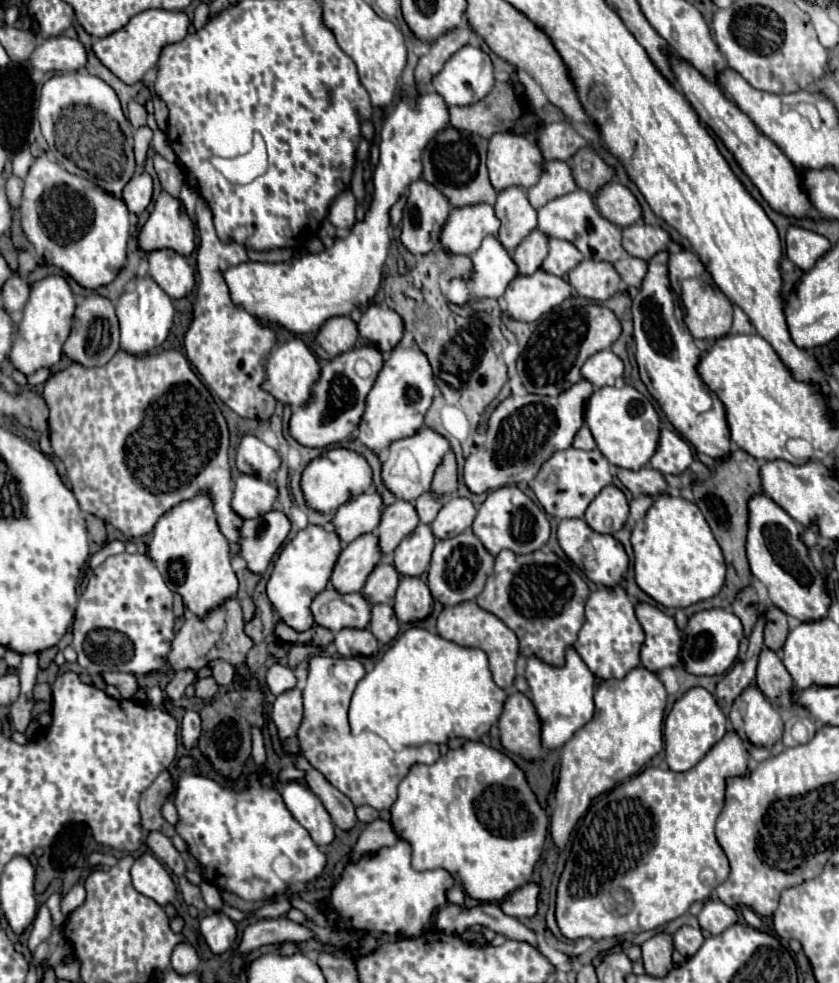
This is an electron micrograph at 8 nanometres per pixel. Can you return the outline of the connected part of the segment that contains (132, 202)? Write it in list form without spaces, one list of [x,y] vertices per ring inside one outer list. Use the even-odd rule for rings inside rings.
[[[144,171],[134,175],[124,187],[124,203],[130,213],[140,215],[152,201],[152,177]]]

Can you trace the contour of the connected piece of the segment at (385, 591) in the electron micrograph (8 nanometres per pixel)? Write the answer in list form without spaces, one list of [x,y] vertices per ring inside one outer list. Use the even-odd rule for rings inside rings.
[[[376,565],[370,573],[366,585],[364,585],[364,597],[368,603],[390,603],[394,599],[394,593],[398,589],[400,573],[394,569],[394,565]]]

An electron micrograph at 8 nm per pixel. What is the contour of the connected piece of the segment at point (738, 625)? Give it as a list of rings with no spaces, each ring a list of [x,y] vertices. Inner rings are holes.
[[[708,609],[694,613],[684,629],[684,643],[680,653],[686,671],[692,675],[724,675],[738,657],[738,645],[742,637],[742,621],[732,611]]]

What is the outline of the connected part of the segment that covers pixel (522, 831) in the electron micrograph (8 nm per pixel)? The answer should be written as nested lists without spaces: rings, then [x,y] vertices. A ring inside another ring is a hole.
[[[468,741],[464,747],[448,751],[434,765],[414,765],[398,785],[398,797],[390,807],[392,829],[412,845],[412,867],[418,871],[446,869],[458,875],[470,897],[482,901],[502,901],[518,887],[526,885],[546,839],[548,817],[530,791],[524,773],[514,761],[488,745]],[[464,779],[464,787],[458,783]]]

